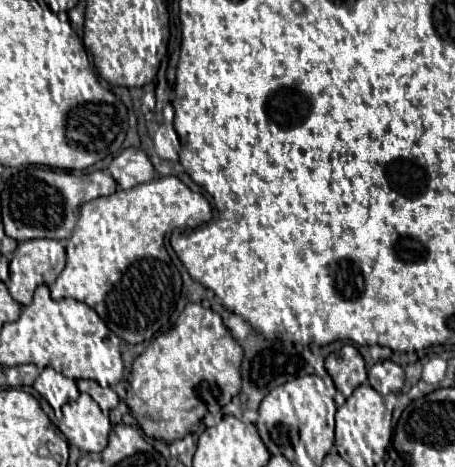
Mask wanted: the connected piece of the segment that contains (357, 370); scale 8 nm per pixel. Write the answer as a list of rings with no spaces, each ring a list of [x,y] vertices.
[[[344,345],[338,353],[332,353],[326,357],[326,371],[330,373],[336,389],[350,397],[352,391],[366,383],[366,365],[360,355],[360,351],[352,345]]]

